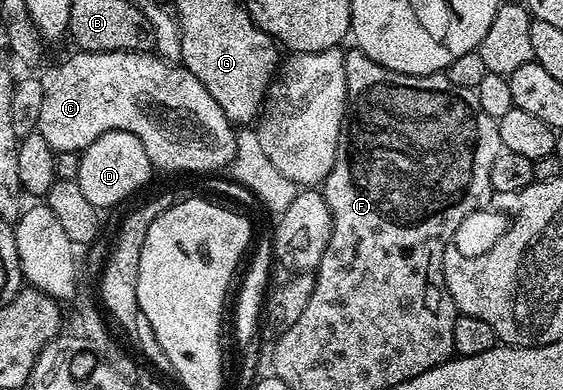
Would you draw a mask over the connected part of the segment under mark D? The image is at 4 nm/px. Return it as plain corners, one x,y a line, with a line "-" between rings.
111,130
102,136
98,136
98,140
94,140
94,144
87,146
80,154
78,176
75,181
82,188
86,200
90,200
90,204
94,204
97,210
101,212
107,212
111,206
126,201
135,190
142,189
147,184
148,177
151,174
154,174
154,167
152,161
146,156
146,148
142,148
142,140
130,132

